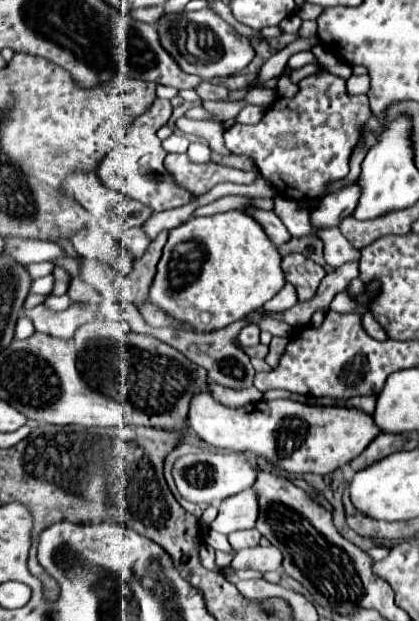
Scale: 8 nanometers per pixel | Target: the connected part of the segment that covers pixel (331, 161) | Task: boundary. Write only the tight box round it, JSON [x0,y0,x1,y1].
[224,71,370,201]

